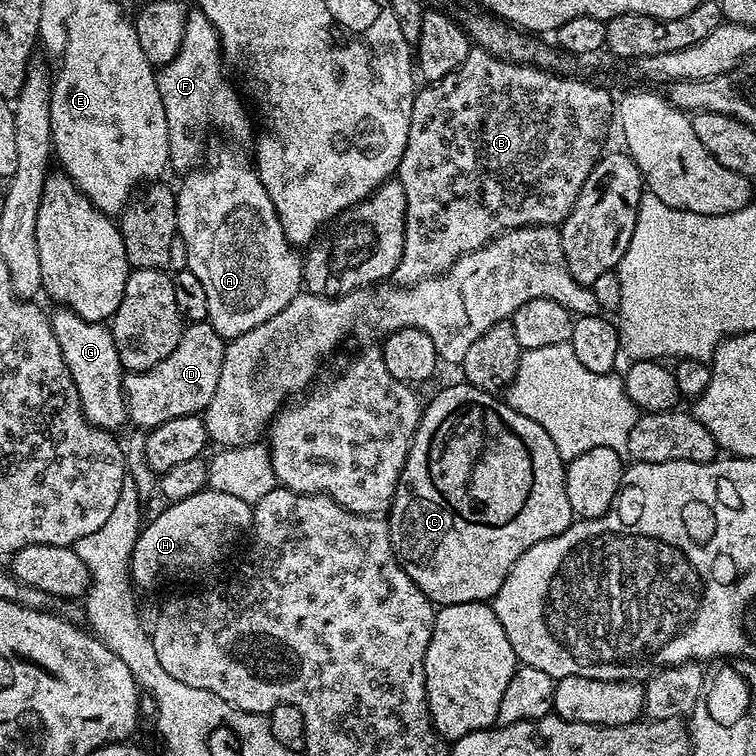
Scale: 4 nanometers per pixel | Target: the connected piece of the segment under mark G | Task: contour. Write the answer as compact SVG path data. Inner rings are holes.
M67 310L52 312L52 333L58 338L62 358L72 375L78 390L84 417L95 428L117 430L128 420L128 406L124 394L125 373L120 367L118 350L114 346L111 331L103 323L83 320L78 314Z

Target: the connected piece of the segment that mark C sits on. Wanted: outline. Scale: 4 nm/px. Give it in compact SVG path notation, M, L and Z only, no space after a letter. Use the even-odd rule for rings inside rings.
M459 382L460 384L452 384L449 388L444 388L432 401L427 401L426 407L423 409L420 417L420 425L416 427L416 432L412 435L412 444L408 448L408 458L404 463L404 470L400 475L400 485L396 488L396 497L392 499L392 507L386 516L388 533L390 534L390 542L392 549L396 555L396 560L404 567L404 573L407 574L412 581L420 587L421 592L432 601L433 605L443 606L445 604L474 604L477 602L491 601L492 597L498 594L498 590L502 586L502 582L506 582L506 578L512 573L512 568L518 562L518 558L522 558L522 554L526 554L526 550L530 550L530 546L538 546L538 542L546 542L550 538L554 538L558 534L562 534L574 522L572 507L570 506L570 498L566 494L566 482L564 481L564 473L566 471L566 462L558 454L558 450L554 446L554 442L550 442L550 434L546 434L546 430L542 430L542 426L538 426L538 422L534 422L530 418L526 418L522 414L518 414L503 399L497 398L493 393L486 392L482 388L475 388L473 384L467 382Z

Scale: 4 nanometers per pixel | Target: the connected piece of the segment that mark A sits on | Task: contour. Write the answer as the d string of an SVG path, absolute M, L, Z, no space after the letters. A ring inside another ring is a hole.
M224 160L221 164L216 164L213 168L208 168L205 172L197 171L195 174L188 174L183 177L184 185L178 188L176 192L176 231L178 233L179 243L184 244L184 252L188 255L186 266L194 274L198 274L198 282L202 282L203 288L206 289L206 306L208 307L207 323L212 325L212 329L219 336L225 338L235 338L254 330L262 322L274 318L278 310L282 310L295 298L296 293L301 291L300 284L300 260L296 257L297 249L289 244L286 234L280 225L278 214L274 210L274 202L270 202L270 194L262 186L260 177L253 165L243 164L240 160Z

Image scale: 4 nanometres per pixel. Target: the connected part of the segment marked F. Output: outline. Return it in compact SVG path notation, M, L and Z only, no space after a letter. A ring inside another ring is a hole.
M189 11L177 56L156 72L156 85L168 127L168 163L171 171L188 174L197 167L195 164L204 152L203 136L207 134L208 128L217 128L232 140L248 140L252 136L248 112L244 109L235 86L224 73L223 59L225 57L222 55L216 27L204 12Z

